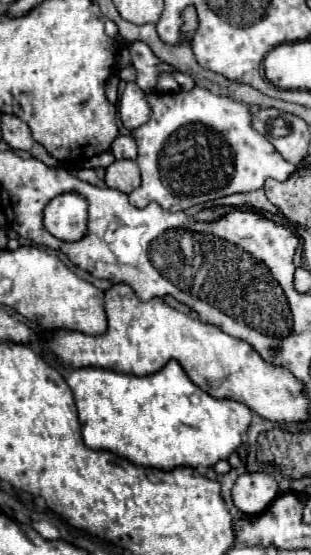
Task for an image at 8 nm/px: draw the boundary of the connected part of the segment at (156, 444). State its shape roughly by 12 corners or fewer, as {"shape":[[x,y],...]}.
{"shape":[[175,360],[65,380],[85,444],[165,472],[241,446],[245,404]]}

